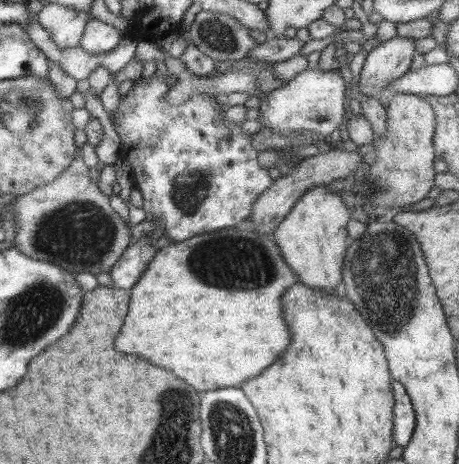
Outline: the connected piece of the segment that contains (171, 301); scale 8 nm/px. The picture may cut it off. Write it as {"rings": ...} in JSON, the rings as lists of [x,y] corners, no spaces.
{"rings":[[[234,227],[221,229],[218,231],[209,231],[203,234],[196,234],[187,240],[166,245],[155,251],[151,257],[150,264],[145,268],[145,272],[139,276],[139,280],[135,282],[129,292],[129,310],[124,318],[125,324],[121,328],[121,332],[115,338],[115,348],[117,352],[123,354],[135,354],[141,358],[149,358],[147,362],[155,364],[155,366],[163,366],[169,372],[173,372],[177,378],[181,378],[185,384],[189,384],[191,388],[199,390],[199,392],[207,392],[207,390],[215,390],[215,388],[239,388],[239,384],[247,378],[257,376],[261,370],[265,370],[273,360],[279,358],[279,354],[285,350],[285,346],[289,344],[289,332],[287,326],[281,318],[281,306],[279,306],[279,296],[283,296],[283,292],[293,286],[297,282],[297,276],[294,275],[289,266],[285,265],[285,261],[281,256],[278,246],[273,241],[272,236],[261,235],[257,232],[251,232],[253,228],[247,228],[237,232]]]}

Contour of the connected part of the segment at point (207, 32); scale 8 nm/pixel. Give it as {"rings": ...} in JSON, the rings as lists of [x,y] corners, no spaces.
{"rings":[[[200,10],[195,14],[187,36],[189,44],[215,62],[243,59],[245,53],[255,44],[249,37],[246,26],[239,24],[232,16],[208,10]]]}

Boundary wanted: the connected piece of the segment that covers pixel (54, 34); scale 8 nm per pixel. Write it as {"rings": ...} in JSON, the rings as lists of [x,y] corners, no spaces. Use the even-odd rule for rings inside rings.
{"rings":[[[50,2],[37,13],[38,23],[48,30],[57,48],[78,46],[84,24],[91,18],[90,12],[75,12],[62,4]]]}

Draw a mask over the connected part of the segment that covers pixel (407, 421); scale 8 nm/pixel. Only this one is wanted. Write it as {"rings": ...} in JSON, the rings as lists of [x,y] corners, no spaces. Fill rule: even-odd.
{"rings":[[[391,380],[390,383],[394,398],[392,412],[392,446],[404,447],[410,441],[414,431],[414,410],[403,386],[393,380]]]}

